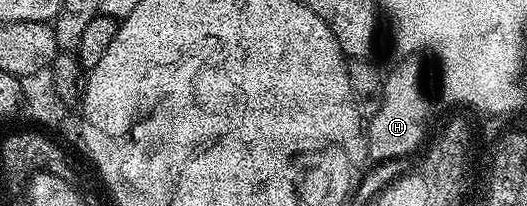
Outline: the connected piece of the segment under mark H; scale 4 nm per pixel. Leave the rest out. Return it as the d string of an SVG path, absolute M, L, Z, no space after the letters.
M402 59L391 73L385 74L382 82L382 102L376 115L368 118L366 126L369 160L394 161L406 157L418 149L426 137L430 125L430 97L422 86L422 65L418 59Z

